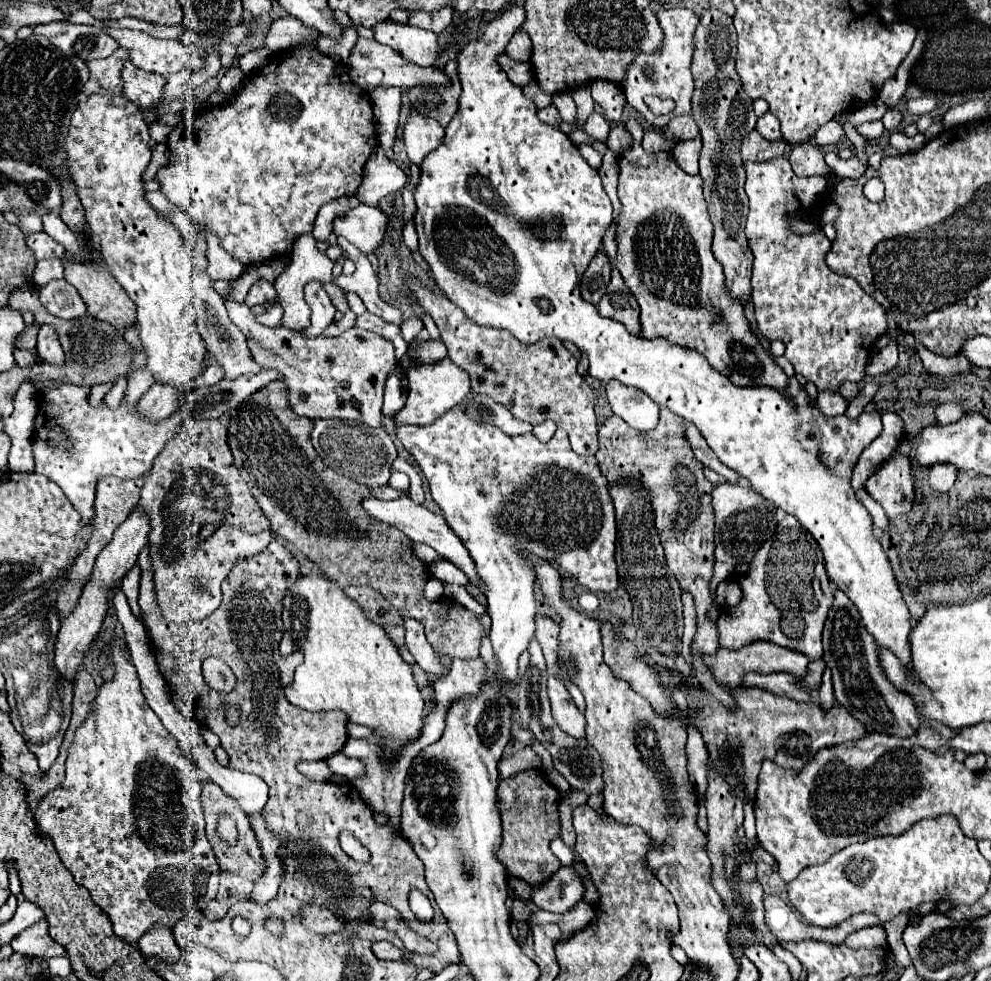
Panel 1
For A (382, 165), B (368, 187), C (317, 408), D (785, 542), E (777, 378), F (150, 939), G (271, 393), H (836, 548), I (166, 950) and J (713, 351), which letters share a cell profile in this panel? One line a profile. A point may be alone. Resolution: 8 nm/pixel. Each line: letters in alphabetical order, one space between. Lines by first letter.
A B
C
D
E J
F I
G
H

